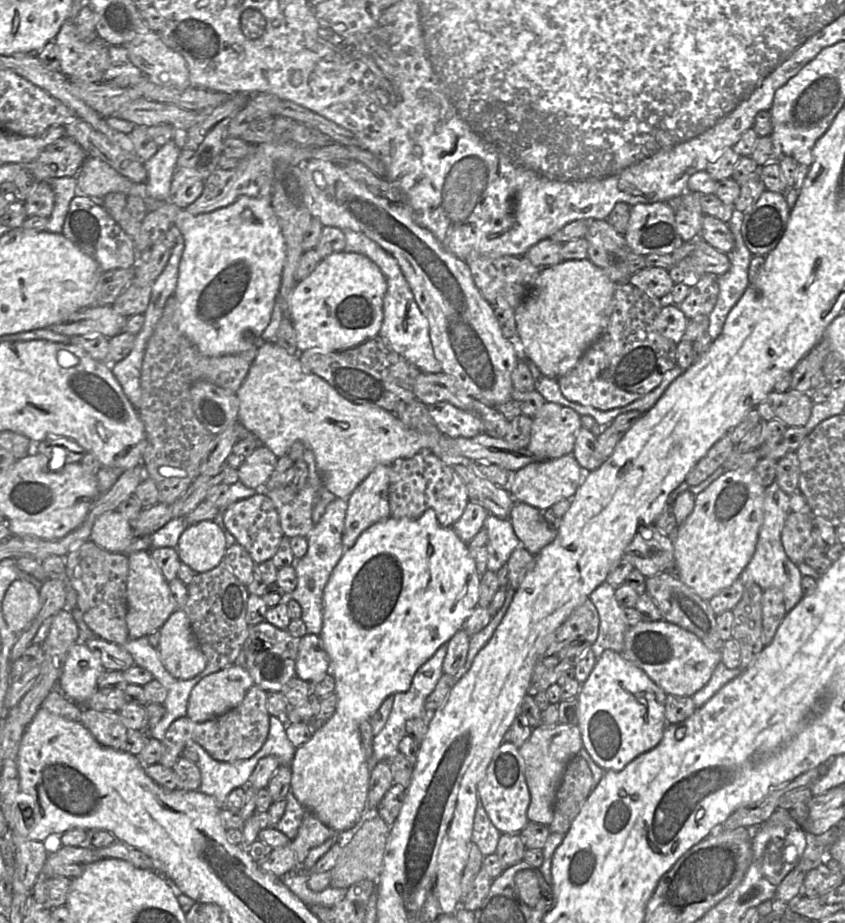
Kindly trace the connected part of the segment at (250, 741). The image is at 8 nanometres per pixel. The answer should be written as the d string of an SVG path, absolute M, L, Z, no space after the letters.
M253 685L242 702L230 711L205 722L194 722L188 716L175 720L162 740L162 756L159 764L172 768L188 741L195 741L215 760L234 762L249 759L264 745L270 728L266 691Z

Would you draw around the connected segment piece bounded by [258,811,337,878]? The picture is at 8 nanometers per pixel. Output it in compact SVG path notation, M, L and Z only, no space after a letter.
M306 811L296 837L283 846L272 849L261 861L261 870L278 878L302 866L309 851L337 835L337 832L322 823L314 814Z

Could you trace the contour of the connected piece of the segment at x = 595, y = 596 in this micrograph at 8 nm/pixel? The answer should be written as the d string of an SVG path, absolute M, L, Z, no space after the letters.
M607 582L599 585L589 596L599 614L599 632L591 650L598 659L607 650L623 654L627 625L622 607L615 597L615 587Z

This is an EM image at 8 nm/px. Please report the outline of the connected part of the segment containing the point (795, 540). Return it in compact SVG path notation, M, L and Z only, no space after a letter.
M790 511L781 531L785 553L796 565L804 562L805 554L814 545L811 516Z

